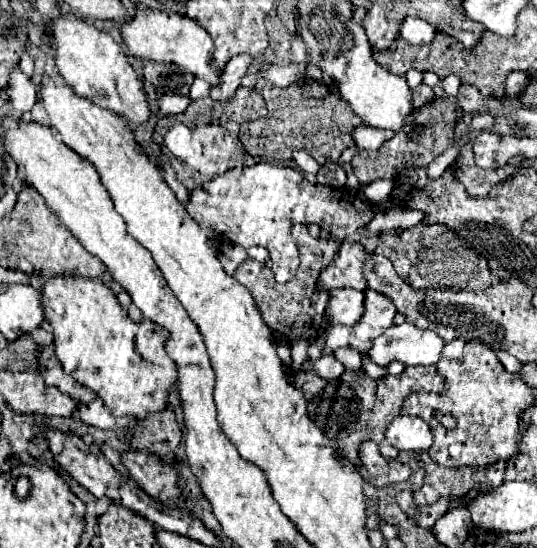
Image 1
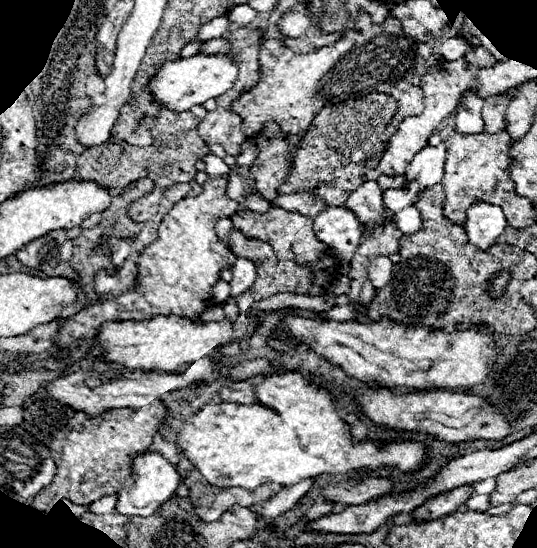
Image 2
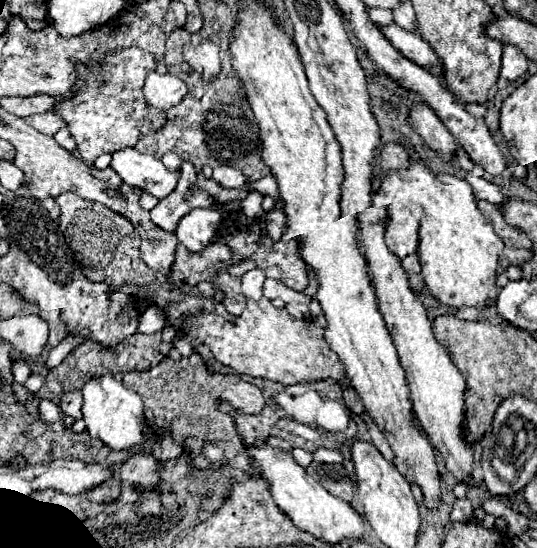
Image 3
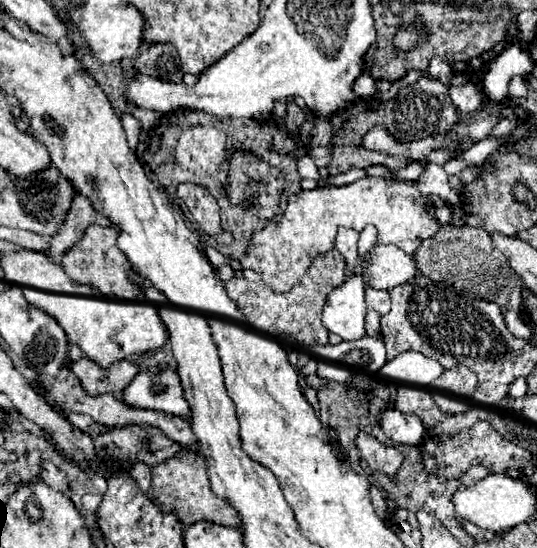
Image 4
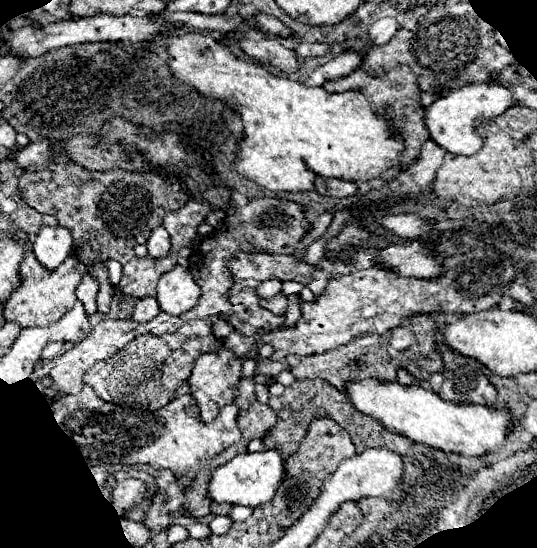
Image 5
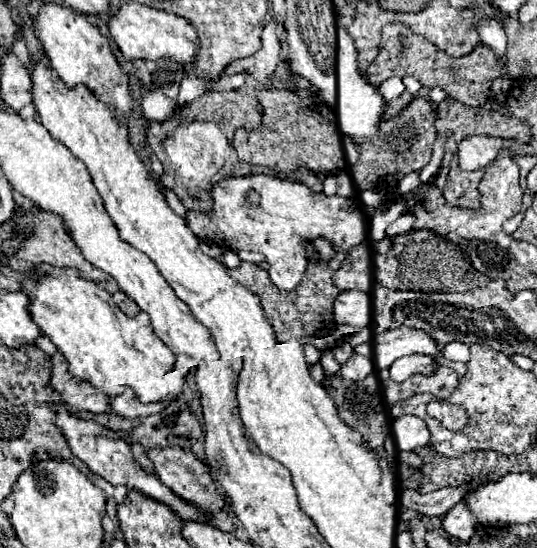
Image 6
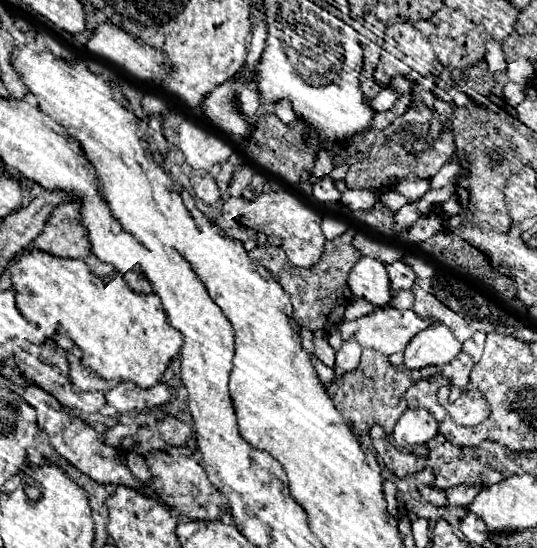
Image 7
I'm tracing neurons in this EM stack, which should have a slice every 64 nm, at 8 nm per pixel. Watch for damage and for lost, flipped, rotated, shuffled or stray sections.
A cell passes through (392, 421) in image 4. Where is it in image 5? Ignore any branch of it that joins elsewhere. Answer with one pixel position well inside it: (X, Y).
(53, 245)

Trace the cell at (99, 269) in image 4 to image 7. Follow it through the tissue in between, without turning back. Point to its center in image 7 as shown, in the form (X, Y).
(65, 235)

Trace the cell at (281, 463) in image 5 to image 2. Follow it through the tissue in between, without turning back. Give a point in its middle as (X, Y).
(179, 85)

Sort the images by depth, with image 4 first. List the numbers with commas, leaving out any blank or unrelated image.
4, 7, 6, 1, 3, 2, 5

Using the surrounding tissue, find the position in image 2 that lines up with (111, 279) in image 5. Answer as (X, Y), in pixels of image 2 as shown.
(409, 215)

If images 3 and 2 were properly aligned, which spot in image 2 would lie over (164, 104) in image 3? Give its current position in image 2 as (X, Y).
(473, 228)

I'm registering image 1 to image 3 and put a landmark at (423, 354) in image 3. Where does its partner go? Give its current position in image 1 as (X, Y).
(102, 231)

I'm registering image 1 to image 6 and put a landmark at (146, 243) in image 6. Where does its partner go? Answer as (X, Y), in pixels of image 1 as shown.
(153, 240)

